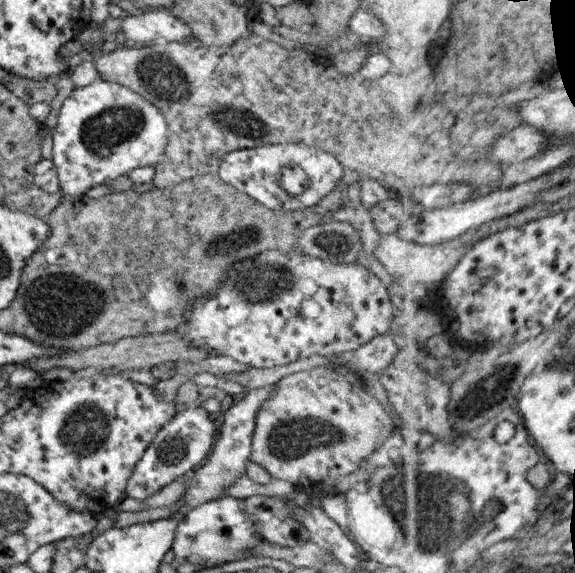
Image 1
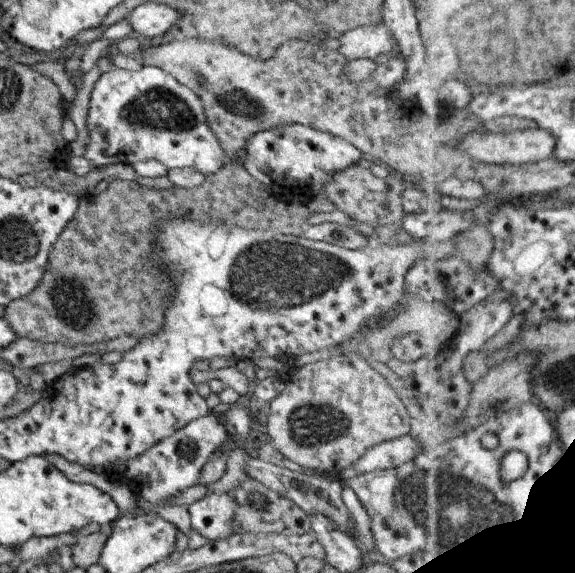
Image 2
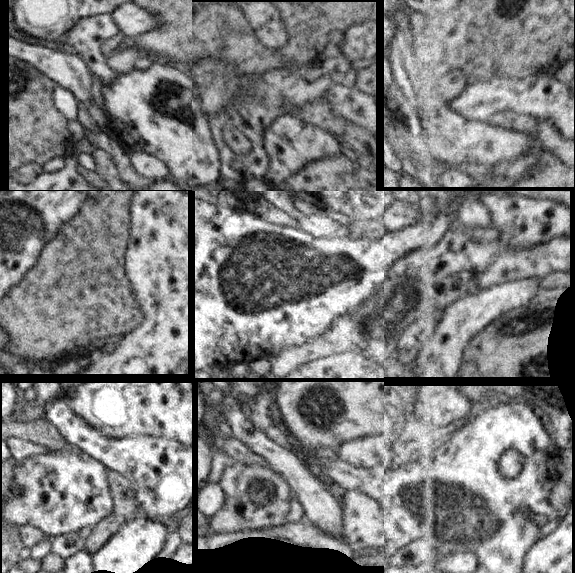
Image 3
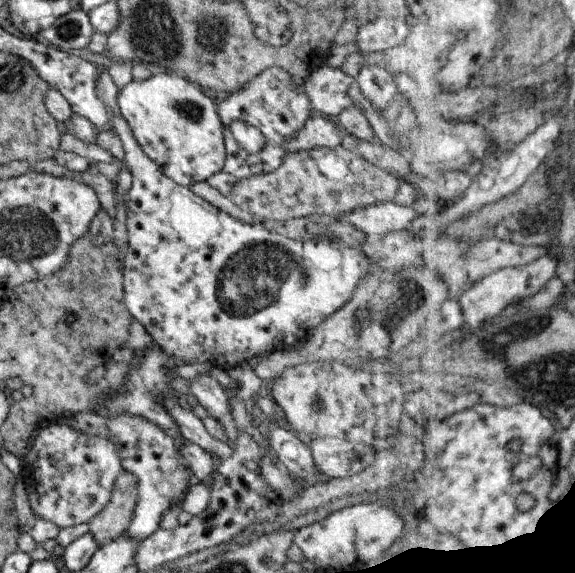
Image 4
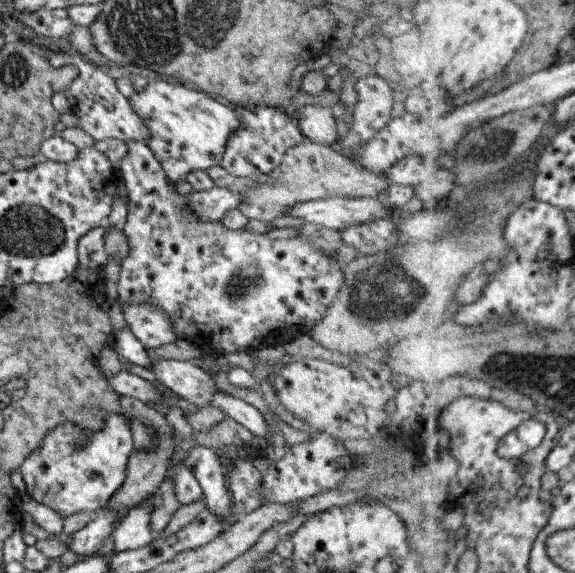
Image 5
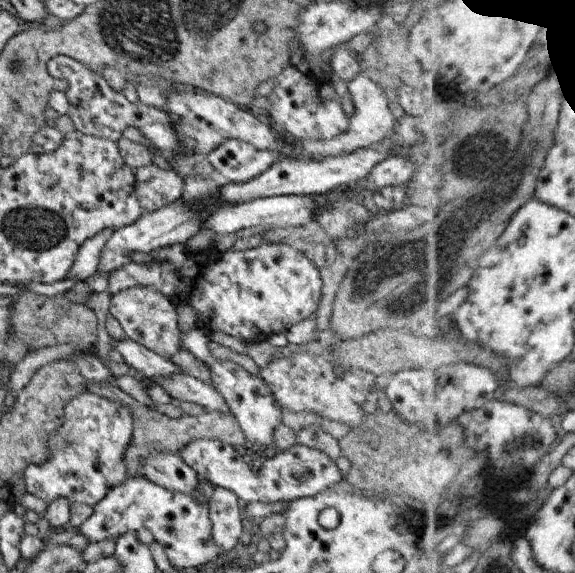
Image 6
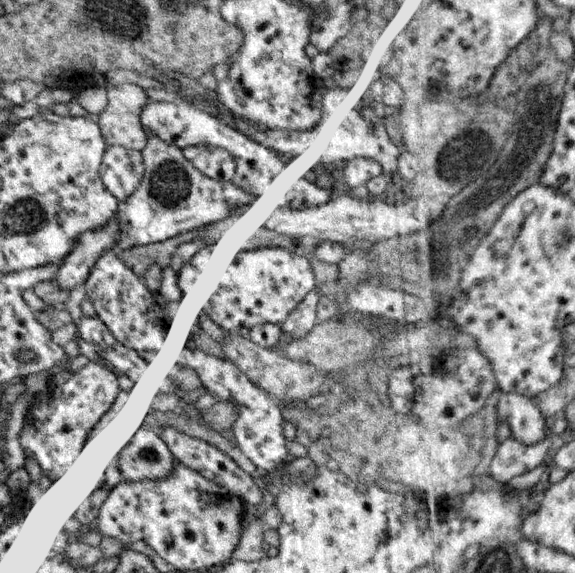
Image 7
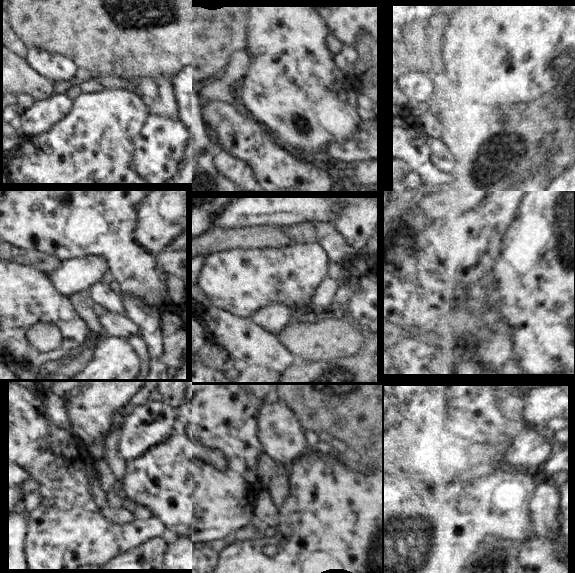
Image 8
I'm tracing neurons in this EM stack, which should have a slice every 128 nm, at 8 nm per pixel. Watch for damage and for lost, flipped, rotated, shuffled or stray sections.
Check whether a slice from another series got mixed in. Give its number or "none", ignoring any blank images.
none

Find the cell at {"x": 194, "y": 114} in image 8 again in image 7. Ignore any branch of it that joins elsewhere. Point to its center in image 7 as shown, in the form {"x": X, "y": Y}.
{"x": 174, "y": 197}

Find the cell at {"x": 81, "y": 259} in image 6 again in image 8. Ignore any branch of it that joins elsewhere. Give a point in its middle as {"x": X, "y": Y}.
{"x": 21, "y": 296}

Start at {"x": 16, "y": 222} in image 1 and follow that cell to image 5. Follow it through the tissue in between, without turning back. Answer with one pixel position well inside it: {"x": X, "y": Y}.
{"x": 23, "y": 227}

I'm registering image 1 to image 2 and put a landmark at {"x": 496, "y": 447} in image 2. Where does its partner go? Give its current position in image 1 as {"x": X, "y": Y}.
{"x": 475, "y": 451}

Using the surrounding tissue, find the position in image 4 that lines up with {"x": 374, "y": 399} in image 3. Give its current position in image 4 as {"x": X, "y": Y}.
{"x": 368, "y": 407}

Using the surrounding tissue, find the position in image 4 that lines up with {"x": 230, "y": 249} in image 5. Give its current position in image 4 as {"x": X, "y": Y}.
{"x": 230, "y": 249}

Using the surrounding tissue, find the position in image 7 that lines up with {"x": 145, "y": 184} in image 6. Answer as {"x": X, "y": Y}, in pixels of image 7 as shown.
{"x": 120, "y": 175}

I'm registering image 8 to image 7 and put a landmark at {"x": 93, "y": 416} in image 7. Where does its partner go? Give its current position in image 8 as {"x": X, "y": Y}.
{"x": 136, "y": 403}

